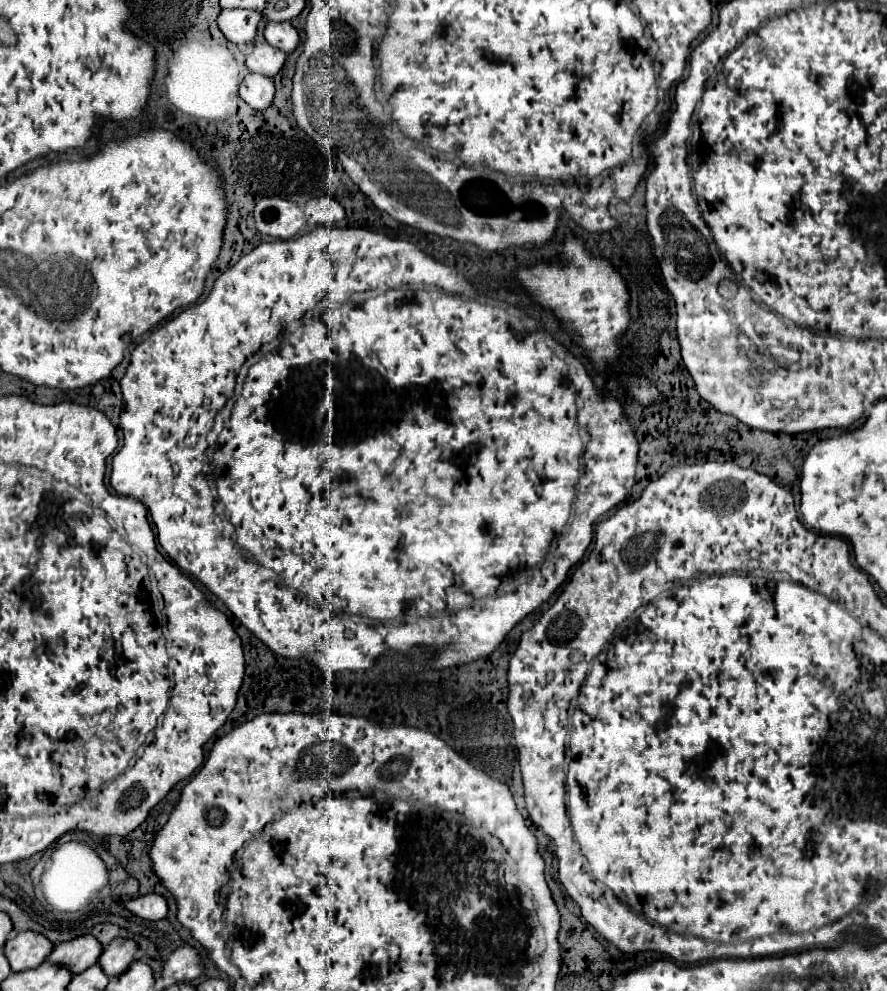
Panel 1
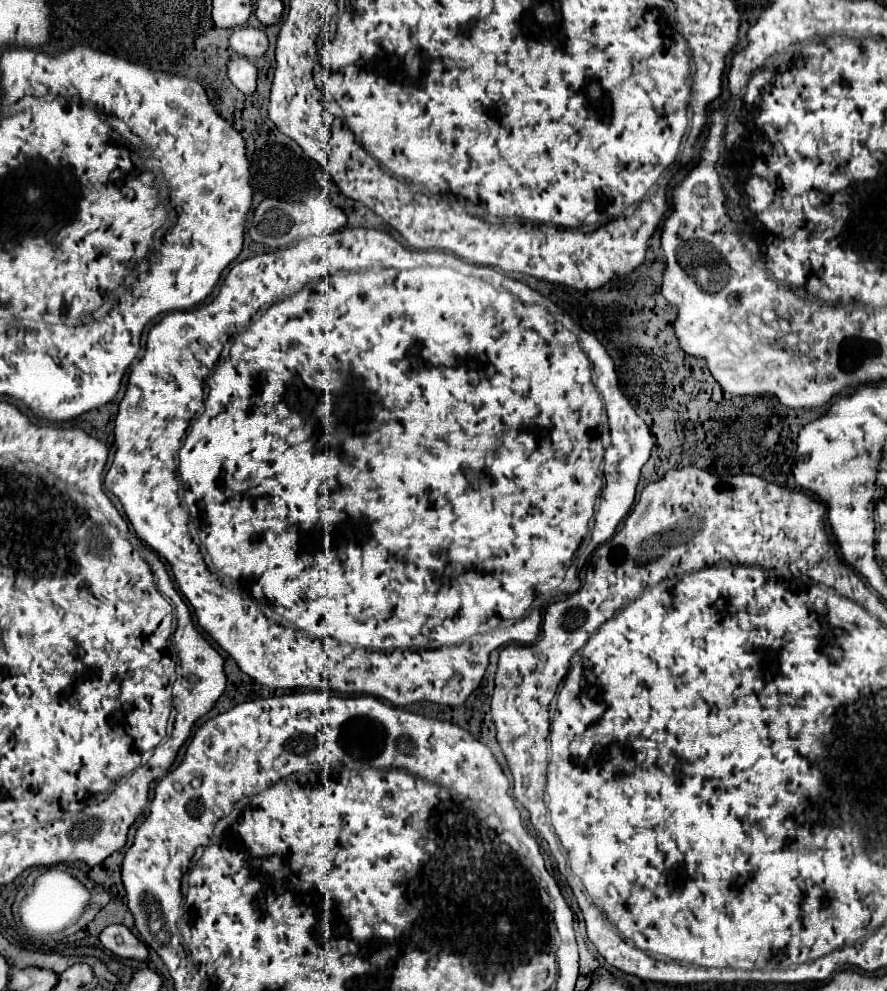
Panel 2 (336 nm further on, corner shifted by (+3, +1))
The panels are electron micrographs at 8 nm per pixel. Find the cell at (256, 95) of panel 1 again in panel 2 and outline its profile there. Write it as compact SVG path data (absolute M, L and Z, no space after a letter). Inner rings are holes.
M235 57L229 61L229 79L231 83L243 91L245 95L255 93L257 87L257 69L253 63L249 63L245 57Z

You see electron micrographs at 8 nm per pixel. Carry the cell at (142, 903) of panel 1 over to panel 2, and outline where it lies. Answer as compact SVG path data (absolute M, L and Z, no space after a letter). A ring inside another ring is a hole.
M121 923L115 925L107 925L101 935L101 945L105 947L105 951L113 953L115 957L129 957L129 959L147 959L149 949L145 947L145 943L141 939L137 939L133 935L133 931Z

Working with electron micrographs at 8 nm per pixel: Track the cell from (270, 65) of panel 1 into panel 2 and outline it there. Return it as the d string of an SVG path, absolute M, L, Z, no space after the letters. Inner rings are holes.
M253 27L233 29L229 43L237 55L243 55L247 59L257 59L257 57L265 55L265 51L269 47L267 35L261 29L253 29Z

